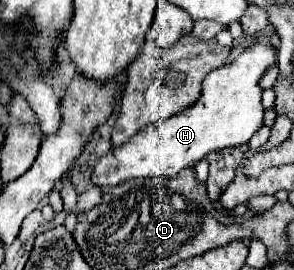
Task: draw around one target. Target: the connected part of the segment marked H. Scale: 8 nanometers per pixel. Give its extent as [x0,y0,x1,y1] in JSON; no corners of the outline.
[91,43,277,187]

